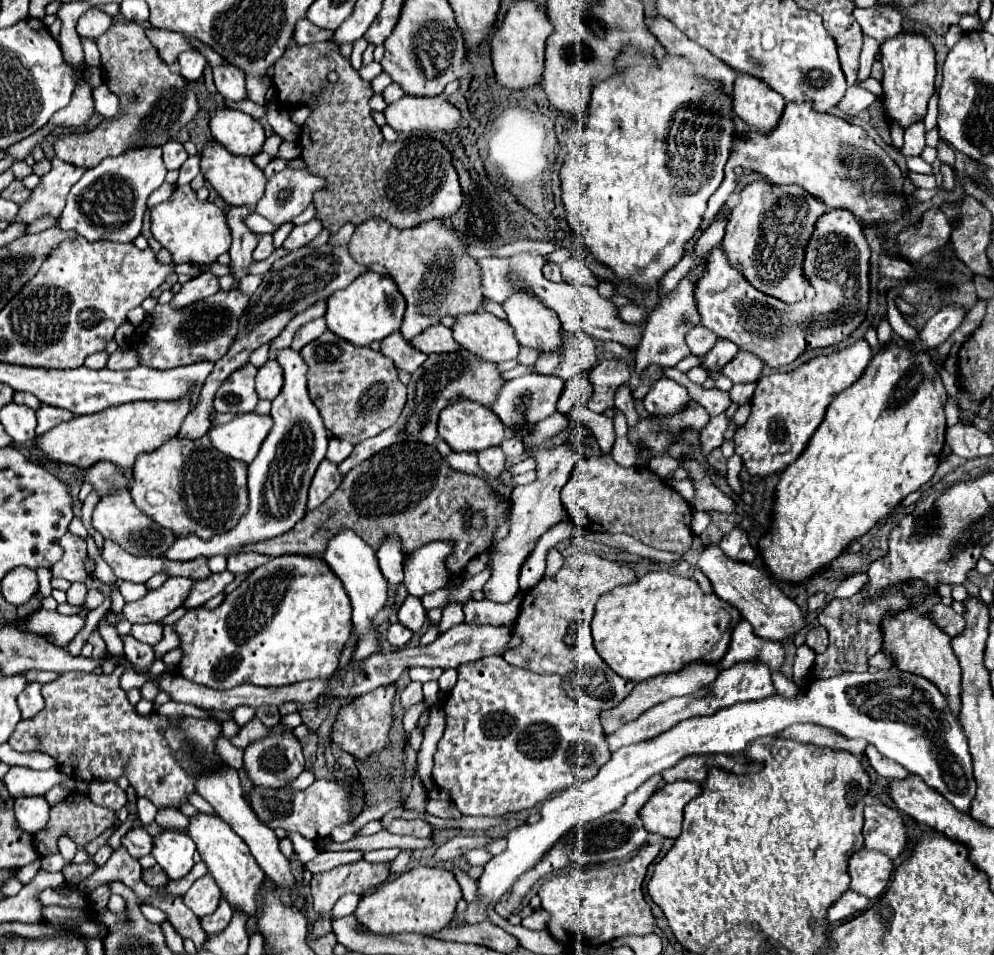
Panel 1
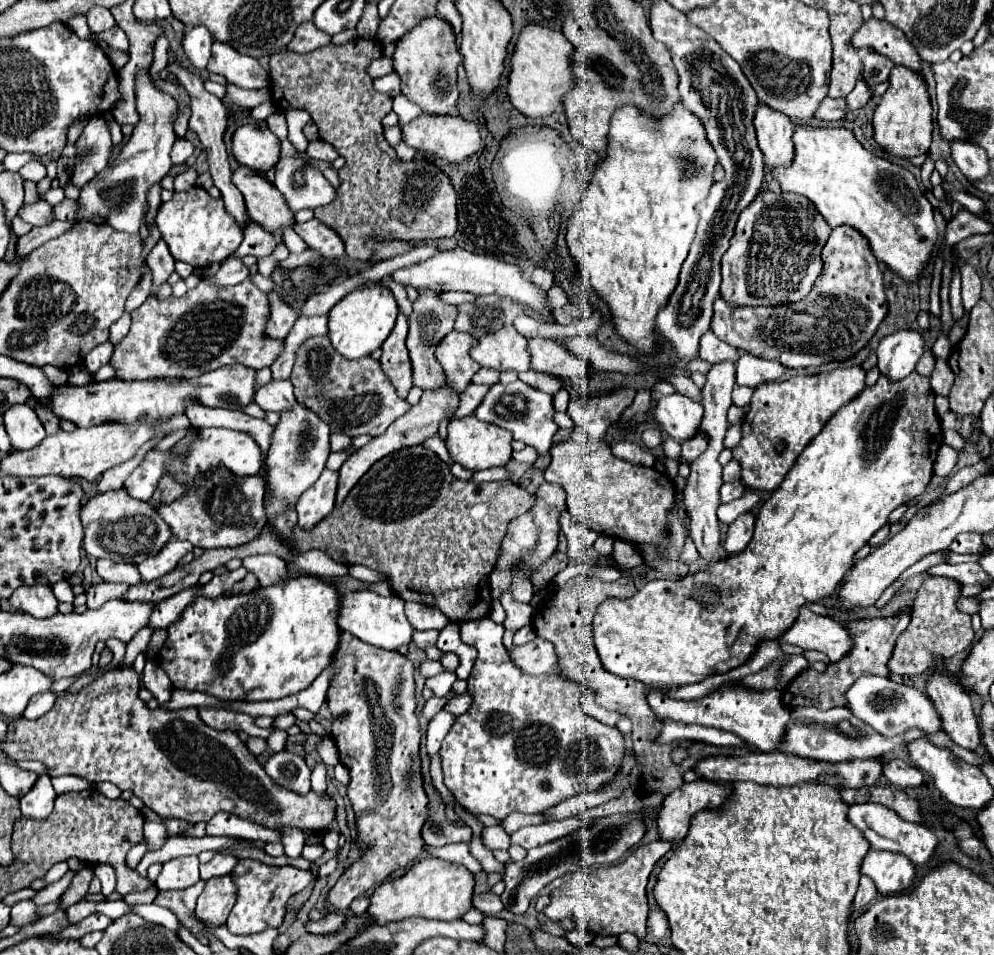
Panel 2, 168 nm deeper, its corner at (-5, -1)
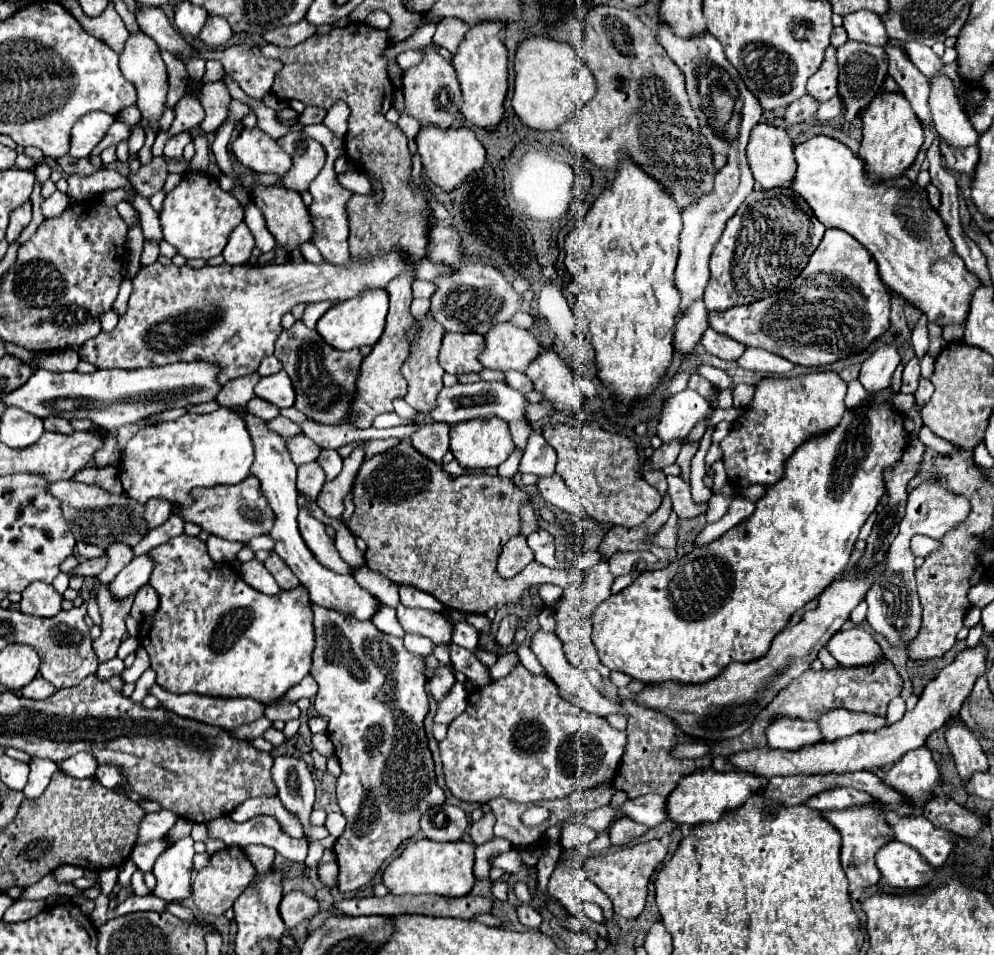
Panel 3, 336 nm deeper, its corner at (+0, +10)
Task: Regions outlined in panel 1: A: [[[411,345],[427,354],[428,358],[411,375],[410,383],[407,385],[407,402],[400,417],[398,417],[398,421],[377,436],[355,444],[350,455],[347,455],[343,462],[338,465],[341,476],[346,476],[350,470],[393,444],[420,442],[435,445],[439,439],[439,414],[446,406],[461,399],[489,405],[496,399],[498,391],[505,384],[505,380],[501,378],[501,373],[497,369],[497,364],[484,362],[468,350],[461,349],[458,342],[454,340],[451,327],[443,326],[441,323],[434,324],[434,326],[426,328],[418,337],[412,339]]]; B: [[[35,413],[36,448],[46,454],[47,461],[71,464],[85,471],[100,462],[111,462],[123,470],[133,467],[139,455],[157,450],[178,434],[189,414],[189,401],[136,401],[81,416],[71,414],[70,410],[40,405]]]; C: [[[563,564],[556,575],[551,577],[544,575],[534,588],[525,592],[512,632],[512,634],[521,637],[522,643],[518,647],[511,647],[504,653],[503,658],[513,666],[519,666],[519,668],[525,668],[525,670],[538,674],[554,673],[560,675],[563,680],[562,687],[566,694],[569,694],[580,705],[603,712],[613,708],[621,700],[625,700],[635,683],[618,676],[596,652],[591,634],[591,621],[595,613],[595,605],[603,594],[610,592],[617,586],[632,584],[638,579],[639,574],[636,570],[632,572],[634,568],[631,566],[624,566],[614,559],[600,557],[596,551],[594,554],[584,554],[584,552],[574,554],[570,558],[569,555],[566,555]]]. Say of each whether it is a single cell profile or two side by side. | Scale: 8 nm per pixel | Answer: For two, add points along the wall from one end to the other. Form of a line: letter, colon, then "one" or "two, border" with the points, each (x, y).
A: two, border (460, 349), (444, 352), (428, 355)
B: two, border (75, 417), (71, 417), (67, 421), (63, 421), (37, 436)
C: one

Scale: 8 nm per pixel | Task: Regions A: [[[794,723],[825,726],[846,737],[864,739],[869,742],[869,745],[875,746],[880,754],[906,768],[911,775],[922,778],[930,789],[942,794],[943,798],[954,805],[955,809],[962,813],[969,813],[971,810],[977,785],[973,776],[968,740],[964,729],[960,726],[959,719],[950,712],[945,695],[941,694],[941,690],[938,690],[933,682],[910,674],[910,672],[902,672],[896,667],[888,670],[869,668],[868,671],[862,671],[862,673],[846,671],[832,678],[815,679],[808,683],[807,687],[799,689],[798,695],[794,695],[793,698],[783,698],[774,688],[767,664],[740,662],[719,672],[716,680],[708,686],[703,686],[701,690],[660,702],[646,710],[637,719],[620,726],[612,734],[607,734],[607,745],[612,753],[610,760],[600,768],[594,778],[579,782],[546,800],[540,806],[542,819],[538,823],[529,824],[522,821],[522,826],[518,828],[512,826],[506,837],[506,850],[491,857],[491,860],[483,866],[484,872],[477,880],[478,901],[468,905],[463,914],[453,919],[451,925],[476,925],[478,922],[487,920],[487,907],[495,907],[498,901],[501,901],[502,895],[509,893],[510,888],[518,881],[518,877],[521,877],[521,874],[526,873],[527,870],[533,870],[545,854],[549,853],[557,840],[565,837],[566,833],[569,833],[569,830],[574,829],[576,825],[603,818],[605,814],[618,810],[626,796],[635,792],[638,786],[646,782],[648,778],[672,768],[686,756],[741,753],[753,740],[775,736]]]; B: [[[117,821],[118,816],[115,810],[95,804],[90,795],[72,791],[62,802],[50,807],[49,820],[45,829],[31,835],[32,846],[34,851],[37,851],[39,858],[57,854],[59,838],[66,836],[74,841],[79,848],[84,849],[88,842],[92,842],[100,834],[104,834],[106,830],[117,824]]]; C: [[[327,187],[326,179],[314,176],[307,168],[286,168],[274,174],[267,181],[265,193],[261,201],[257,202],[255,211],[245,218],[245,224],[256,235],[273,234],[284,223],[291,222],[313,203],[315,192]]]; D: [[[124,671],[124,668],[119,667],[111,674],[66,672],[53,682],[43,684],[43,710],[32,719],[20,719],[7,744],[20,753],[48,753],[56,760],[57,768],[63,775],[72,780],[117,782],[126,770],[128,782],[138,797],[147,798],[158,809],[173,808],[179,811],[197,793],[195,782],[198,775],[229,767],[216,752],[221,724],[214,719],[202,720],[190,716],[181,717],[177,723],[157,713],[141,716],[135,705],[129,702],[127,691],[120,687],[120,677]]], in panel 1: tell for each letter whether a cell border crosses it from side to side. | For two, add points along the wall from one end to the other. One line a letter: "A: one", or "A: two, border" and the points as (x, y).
A: two, border (776, 693), (759, 700), (739, 701), (711, 714), (689, 717), (654, 737), (611, 752)
B: one
C: two, border (254, 211), (269, 219), (277, 227)
D: one

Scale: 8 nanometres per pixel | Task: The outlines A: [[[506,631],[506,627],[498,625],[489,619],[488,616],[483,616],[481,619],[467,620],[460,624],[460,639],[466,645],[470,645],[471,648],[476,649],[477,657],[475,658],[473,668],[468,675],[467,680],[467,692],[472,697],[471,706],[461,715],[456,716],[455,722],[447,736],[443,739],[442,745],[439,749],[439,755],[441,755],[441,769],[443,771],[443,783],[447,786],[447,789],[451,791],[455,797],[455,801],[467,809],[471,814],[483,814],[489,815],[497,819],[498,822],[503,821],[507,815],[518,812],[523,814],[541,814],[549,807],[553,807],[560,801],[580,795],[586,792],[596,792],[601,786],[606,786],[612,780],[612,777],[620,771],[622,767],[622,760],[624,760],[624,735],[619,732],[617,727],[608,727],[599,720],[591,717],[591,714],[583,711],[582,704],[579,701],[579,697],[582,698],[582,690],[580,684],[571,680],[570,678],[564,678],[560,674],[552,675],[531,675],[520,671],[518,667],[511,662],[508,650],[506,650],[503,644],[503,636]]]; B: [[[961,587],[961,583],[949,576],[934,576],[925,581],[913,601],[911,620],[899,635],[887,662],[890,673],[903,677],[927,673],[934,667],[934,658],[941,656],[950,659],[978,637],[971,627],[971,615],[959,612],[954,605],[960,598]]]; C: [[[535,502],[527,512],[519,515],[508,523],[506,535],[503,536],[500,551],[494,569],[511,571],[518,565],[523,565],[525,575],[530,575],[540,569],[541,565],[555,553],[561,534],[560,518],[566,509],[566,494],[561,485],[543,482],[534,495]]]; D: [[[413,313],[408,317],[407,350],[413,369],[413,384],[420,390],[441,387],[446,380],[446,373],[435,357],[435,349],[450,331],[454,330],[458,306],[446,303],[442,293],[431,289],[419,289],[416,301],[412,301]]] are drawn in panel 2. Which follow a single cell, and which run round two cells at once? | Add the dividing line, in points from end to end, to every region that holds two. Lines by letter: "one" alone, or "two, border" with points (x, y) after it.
A: one
B: one
C: one
D: one

